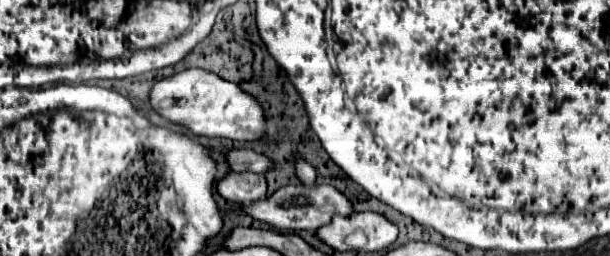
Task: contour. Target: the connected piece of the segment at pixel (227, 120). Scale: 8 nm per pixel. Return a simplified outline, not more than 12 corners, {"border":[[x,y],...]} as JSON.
{"border":[[205,69],[151,89],[151,105],[195,135],[257,141],[257,97]]}

